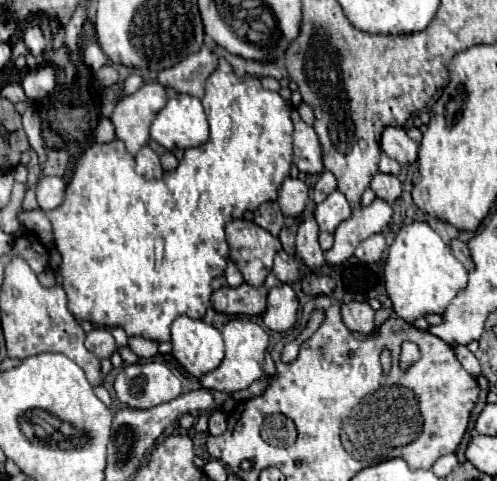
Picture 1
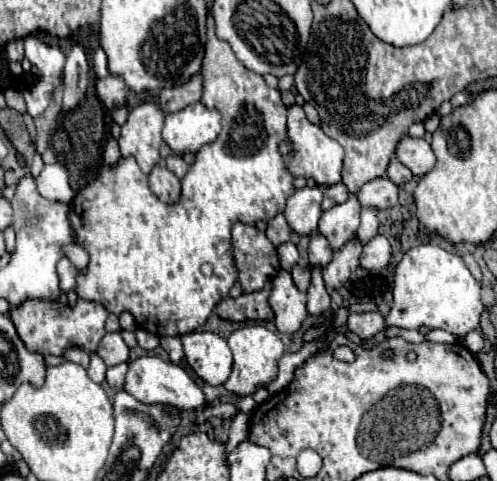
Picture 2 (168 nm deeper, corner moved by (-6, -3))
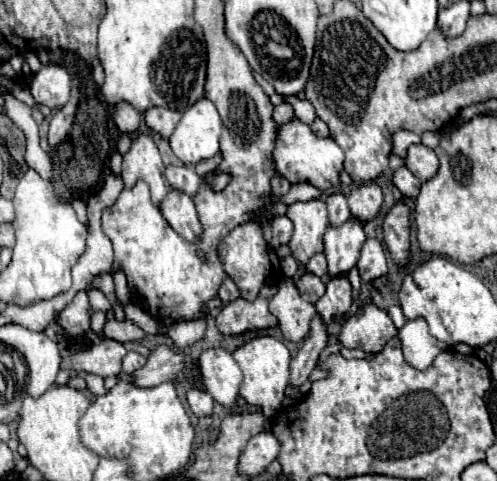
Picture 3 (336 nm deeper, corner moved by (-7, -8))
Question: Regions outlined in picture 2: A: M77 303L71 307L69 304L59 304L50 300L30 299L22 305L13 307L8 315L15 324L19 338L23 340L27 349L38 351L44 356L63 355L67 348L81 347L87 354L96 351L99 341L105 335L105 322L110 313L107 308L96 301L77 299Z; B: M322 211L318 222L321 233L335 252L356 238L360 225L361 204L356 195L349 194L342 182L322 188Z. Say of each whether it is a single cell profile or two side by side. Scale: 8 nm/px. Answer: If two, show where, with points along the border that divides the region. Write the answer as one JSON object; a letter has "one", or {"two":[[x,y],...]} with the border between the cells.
{"A":"one","B":{"two":[[349,194],[346,200],[334,204],[323,212]]}}

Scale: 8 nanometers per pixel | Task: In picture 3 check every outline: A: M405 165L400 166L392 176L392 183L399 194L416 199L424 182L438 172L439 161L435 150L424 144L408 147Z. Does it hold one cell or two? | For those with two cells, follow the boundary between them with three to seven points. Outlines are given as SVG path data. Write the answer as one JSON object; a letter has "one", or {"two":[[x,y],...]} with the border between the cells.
{"A":{"two":[[405,164],[413,174],[422,183]]}}

